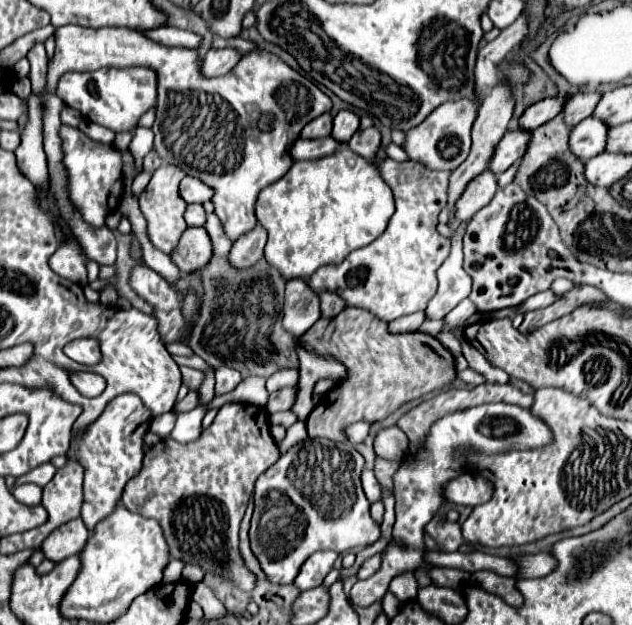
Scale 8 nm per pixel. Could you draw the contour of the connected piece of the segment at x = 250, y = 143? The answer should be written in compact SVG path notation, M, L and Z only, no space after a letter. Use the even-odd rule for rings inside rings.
M76 25L58 27L56 55L48 63L48 91L56 91L56 81L66 71L96 71L102 67L150 67L158 77L158 105L154 121L154 149L186 175L202 179L216 193L212 203L226 235L236 241L256 225L254 203L258 193L282 179L292 167L290 147L300 137L306 123L332 109L332 101L310 79L290 69L276 55L258 49L242 57L242 61L222 77L204 79L200 73L200 57L194 49L168 47L148 39L132 29L86 29ZM200 95L206 99L204 115L194 123Z

